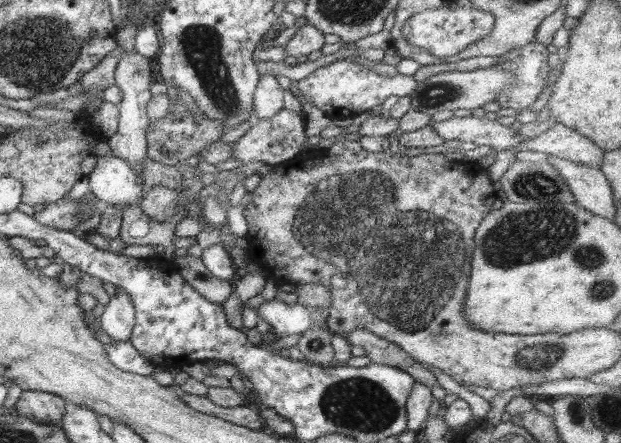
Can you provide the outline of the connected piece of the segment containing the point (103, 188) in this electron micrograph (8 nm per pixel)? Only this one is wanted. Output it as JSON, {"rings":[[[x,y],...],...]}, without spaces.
{"rings":[[[112,155],[98,156],[92,172],[87,176],[89,191],[109,205],[134,204],[146,190],[129,163]]]}

